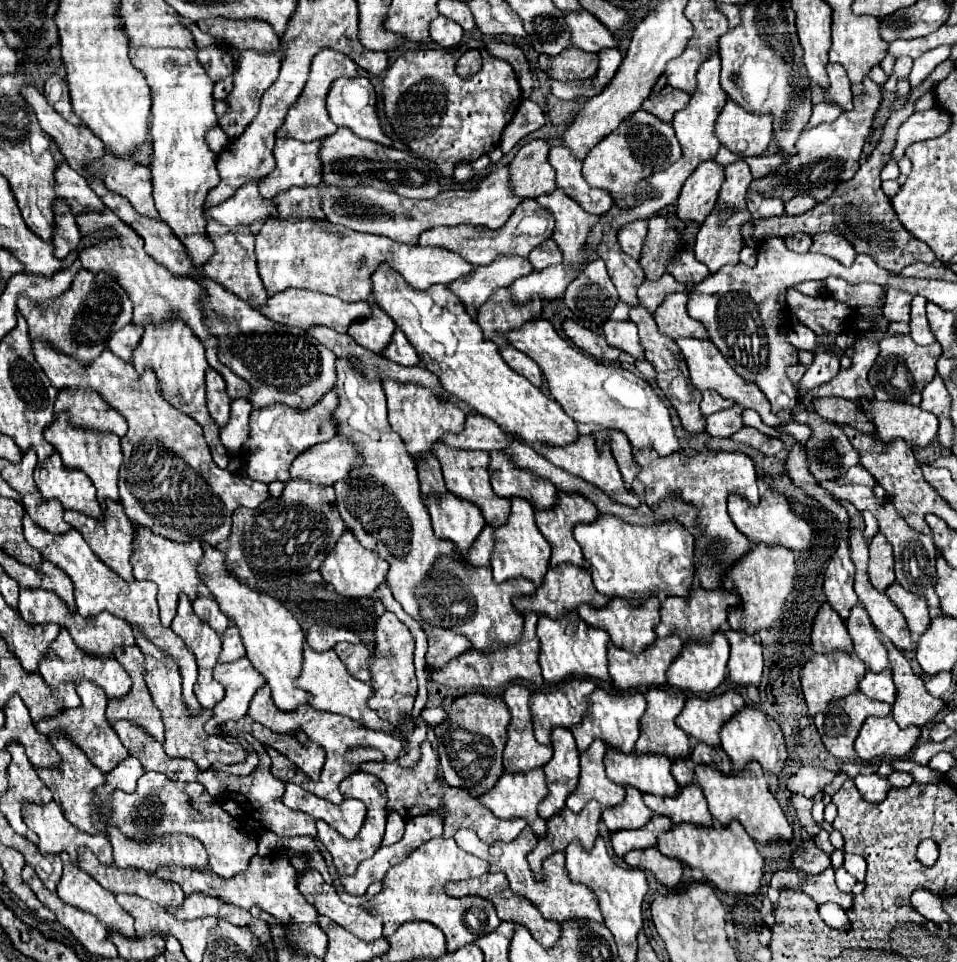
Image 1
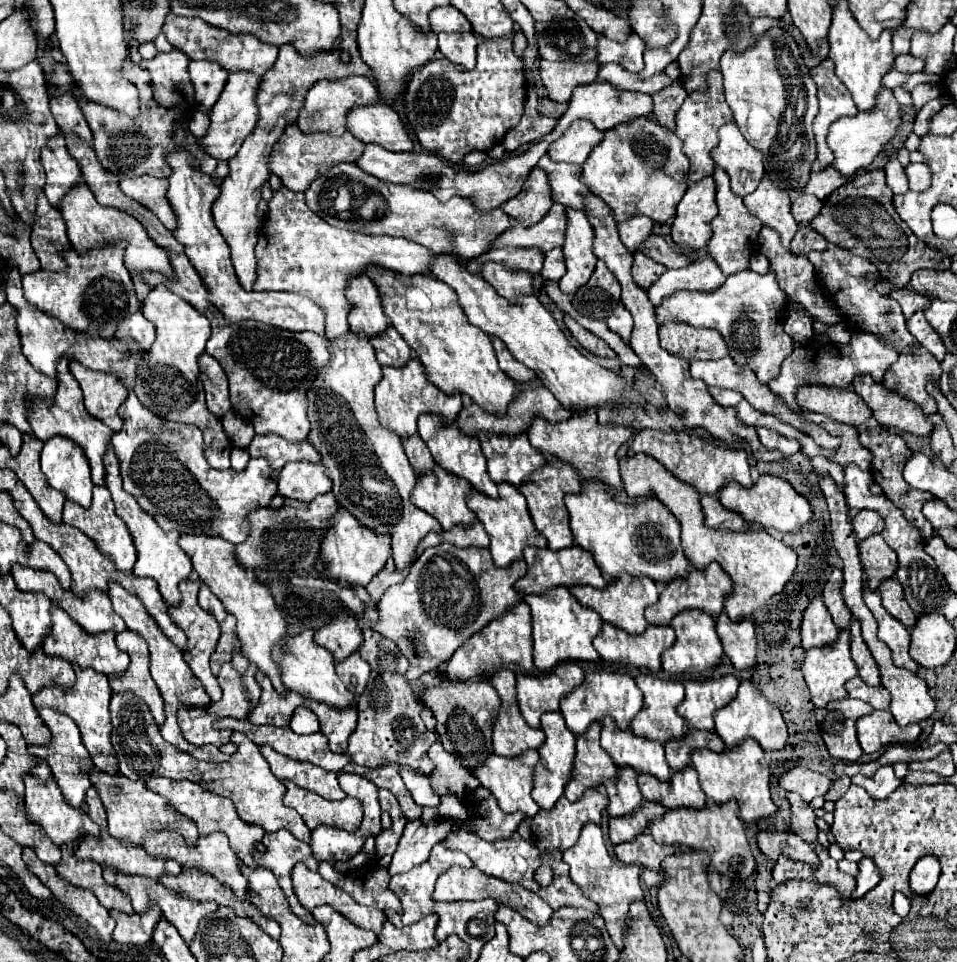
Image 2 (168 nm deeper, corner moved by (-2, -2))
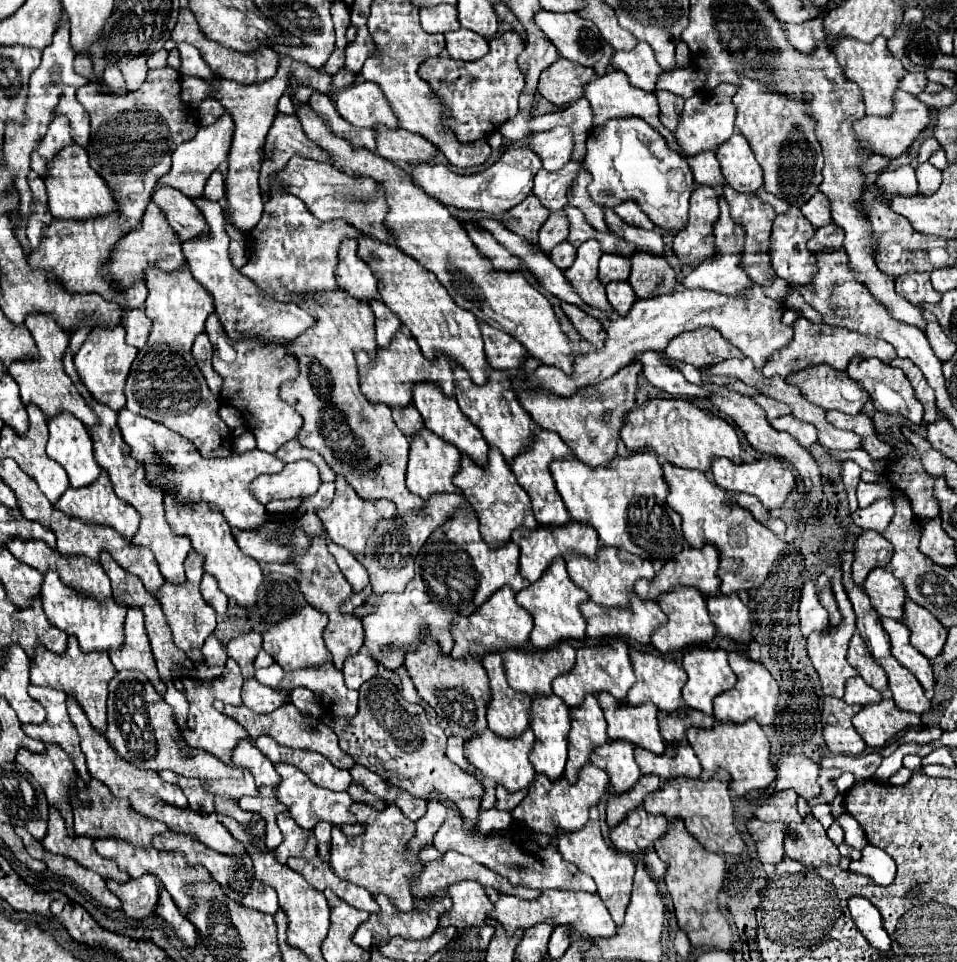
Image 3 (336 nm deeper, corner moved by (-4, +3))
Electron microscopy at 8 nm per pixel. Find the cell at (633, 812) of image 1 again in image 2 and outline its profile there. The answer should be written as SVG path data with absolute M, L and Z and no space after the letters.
M619 767L617 779L609 779L609 783L603 783L607 797L609 797L609 815L621 817L633 813L641 805L641 791L637 785L637 773L633 767Z

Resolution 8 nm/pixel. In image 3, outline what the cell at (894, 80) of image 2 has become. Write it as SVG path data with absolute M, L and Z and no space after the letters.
M907 72L907 74L901 78L899 88L905 90L905 92L909 92L909 94L919 94L919 92L923 92L925 82L927 82L927 78L925 78L923 72Z

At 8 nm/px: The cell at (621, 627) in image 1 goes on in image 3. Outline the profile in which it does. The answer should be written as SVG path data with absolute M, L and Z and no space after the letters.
M601 548L599 558L591 562L589 558L565 558L569 578L583 588L591 600L603 608L629 608L631 606L631 594L637 580L653 580L655 570L651 562L643 562L641 558L635 558L633 554L627 554L625 550L605 550Z

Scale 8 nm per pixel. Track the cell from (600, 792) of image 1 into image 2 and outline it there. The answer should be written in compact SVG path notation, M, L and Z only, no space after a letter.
M593 723L581 739L577 739L577 753L573 761L571 779L565 785L565 797L569 801L577 801L585 789L597 787L605 777L615 779L617 765L599 745L601 723Z

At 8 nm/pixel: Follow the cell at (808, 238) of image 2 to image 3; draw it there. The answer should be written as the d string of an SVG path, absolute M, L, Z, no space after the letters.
M827 224L823 228L817 228L813 238L807 242L807 248L811 252L827 252L827 250L837 250L843 246L843 230L835 224Z

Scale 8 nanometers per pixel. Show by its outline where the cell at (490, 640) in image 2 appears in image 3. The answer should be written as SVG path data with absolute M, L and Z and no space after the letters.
M511 588L497 590L471 618L459 618L455 622L455 646L451 650L451 658L461 660L467 656L483 658L491 652L503 652L507 648L523 648L529 642L529 634L533 630L531 614L515 602L515 592Z

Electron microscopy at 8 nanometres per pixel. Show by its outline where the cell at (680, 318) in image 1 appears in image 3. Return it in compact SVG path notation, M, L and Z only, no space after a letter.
M697 328L675 336L665 348L665 354L673 360L693 364L695 368L703 368L727 358L743 358L743 354L715 328Z

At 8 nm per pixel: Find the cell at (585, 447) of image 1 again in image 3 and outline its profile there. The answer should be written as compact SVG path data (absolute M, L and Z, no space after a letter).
M633 362L619 370L607 382L591 386L591 390L583 390L583 394L577 394L575 398L547 398L547 394L523 394L519 402L537 426L559 434L577 460L587 466L609 466L617 456L619 432L627 422L625 414L637 406L635 390L639 372L639 366L635 366Z

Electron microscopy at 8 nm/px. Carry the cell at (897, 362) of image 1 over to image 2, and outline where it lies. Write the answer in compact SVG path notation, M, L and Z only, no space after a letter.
M923 347L915 353L899 355L899 359L885 371L883 385L897 395L917 403L925 415L937 413L935 399L927 393L927 383L937 381L941 375L939 361Z

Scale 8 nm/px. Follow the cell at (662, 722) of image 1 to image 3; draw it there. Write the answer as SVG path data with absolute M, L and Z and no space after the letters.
M631 650L631 664L637 676L635 686L631 688L631 694L627 694L627 702L631 706L639 706L645 702L651 702L659 708L659 712L663 714L673 714L679 712L683 708L683 700L681 700L681 688L687 682L687 674L681 666L677 666L671 658L663 658L661 654L647 654L647 652L637 652Z

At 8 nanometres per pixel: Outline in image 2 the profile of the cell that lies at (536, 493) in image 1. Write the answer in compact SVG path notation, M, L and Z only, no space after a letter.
M477 435L481 441L483 455L487 459L487 471L495 483L507 481L515 487L519 487L535 469L545 465L545 457L541 451L531 447L527 435Z

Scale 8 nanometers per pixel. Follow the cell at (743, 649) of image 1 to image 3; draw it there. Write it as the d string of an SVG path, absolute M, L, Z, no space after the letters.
M719 594L719 598L707 598L707 608L711 622L721 634L743 646L751 642L749 608L739 600L737 594Z

